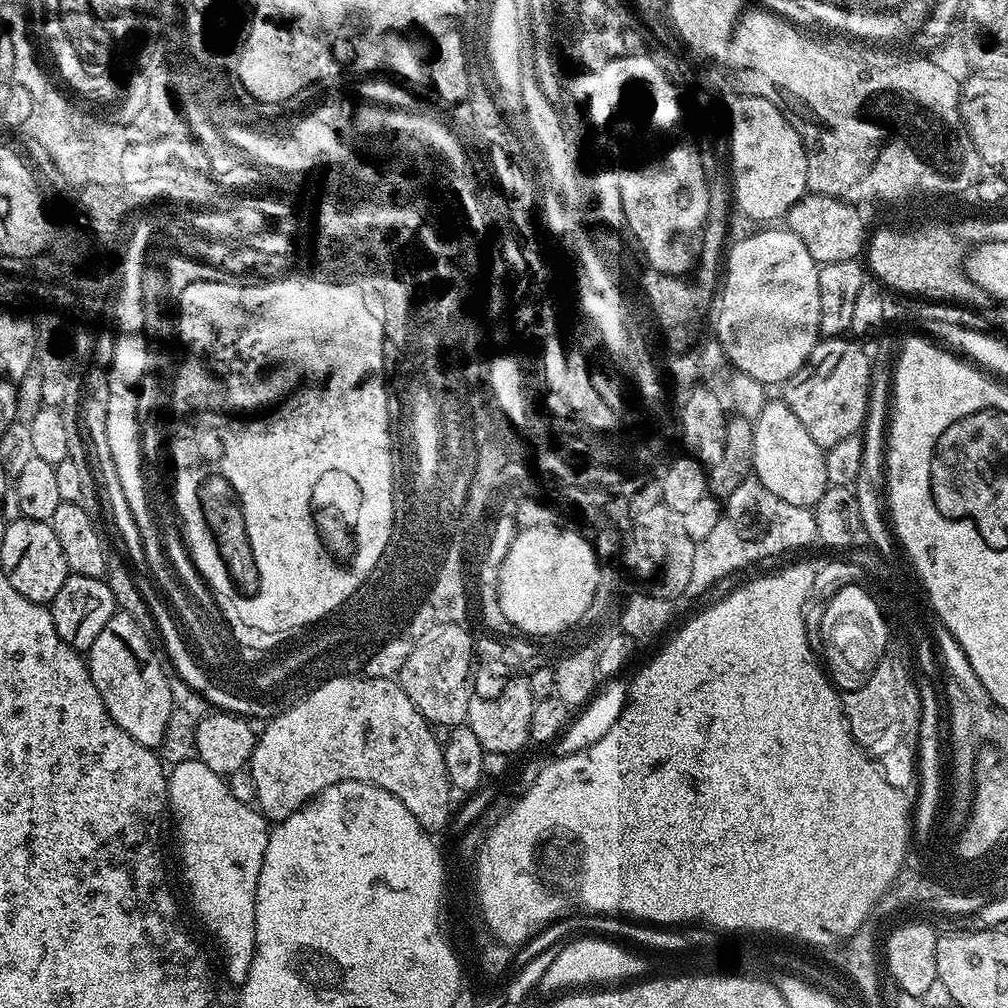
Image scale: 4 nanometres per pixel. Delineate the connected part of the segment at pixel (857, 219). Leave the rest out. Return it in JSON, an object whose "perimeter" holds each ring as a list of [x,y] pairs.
{"perimeter":[[[806,194],[788,211],[786,227],[798,238],[802,238],[802,246],[810,250],[810,258],[814,258],[817,265],[854,260],[866,248],[866,231],[864,232],[864,220],[860,217],[860,212],[857,205],[846,200]]]}

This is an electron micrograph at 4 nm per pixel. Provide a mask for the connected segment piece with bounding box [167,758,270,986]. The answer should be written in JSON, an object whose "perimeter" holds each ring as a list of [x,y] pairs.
{"perimeter":[[[198,758],[171,765],[168,777],[168,808],[176,819],[176,836],[180,839],[180,864],[184,867],[184,884],[192,899],[196,916],[216,935],[224,947],[224,960],[228,963],[228,976],[236,986],[244,983],[250,970],[250,962],[256,949],[256,891],[258,874],[262,870],[262,858],[266,854],[270,824],[252,804],[243,804],[230,794],[225,777]]]}

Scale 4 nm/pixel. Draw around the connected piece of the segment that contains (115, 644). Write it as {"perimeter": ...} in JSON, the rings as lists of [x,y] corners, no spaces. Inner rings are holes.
{"perimeter":[[[117,611],[112,620],[106,622],[102,634],[98,634],[86,650],[86,663],[110,718],[114,718],[114,722],[134,738],[134,742],[142,742],[142,746],[153,750],[159,749],[174,709],[172,688],[151,642],[132,621],[130,613]]]}

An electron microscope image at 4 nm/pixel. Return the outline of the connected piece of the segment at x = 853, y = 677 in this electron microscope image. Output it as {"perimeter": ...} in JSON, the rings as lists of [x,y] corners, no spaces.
{"perimeter":[[[851,582],[834,593],[832,600],[825,605],[819,635],[819,647],[824,647],[822,660],[832,682],[841,690],[860,689],[870,674],[877,668],[889,646],[889,625],[882,613],[881,605],[864,588]]]}

